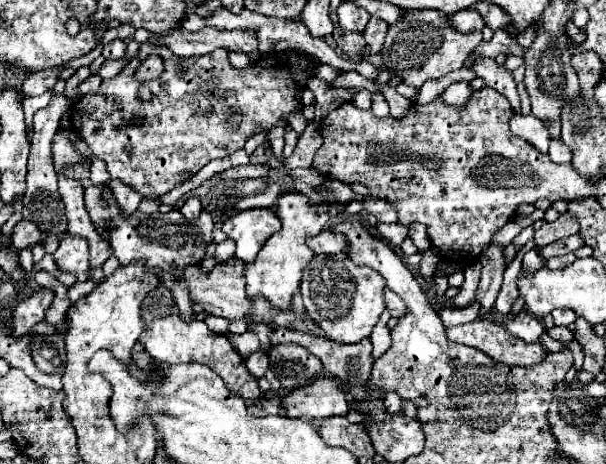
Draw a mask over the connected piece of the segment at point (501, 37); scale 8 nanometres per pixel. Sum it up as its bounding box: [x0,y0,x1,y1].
[472,31,524,57]

